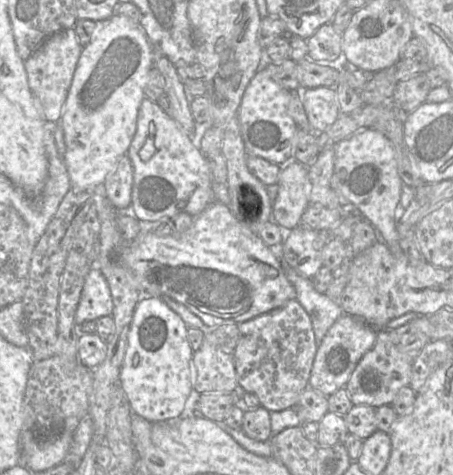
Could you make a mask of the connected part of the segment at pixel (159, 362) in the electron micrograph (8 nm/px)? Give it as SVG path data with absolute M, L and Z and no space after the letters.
M161 298L140 300L135 308L119 381L132 411L148 421L181 416L193 390L194 351L187 340L187 328Z

